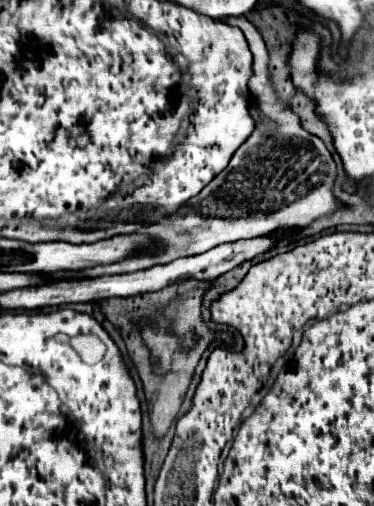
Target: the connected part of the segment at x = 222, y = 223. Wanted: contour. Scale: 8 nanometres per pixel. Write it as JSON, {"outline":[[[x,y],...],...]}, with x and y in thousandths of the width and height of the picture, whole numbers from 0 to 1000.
{"outline":[[[650,32],[602,40],[618,51],[639,51],[676,103],[676,158],[666,158],[666,209],[682,229],[682,261],[623,304],[612,328],[580,344],[521,391],[505,395],[505,415],[527,415],[537,427],[511,427],[516,458],[505,458],[505,486],[447,490],[425,510],[372,502],[329,518],[281,526],[281,545],[334,542],[398,530],[409,522],[441,522],[489,502],[537,502],[596,478],[628,478],[644,470],[682,470],[719,462],[746,447],[826,447],[858,427],[885,427],[917,411],[890,387],[901,356],[901,324],[858,273],[826,265],[773,202],[757,202],[719,150],[719,103],[693,59]]]}

